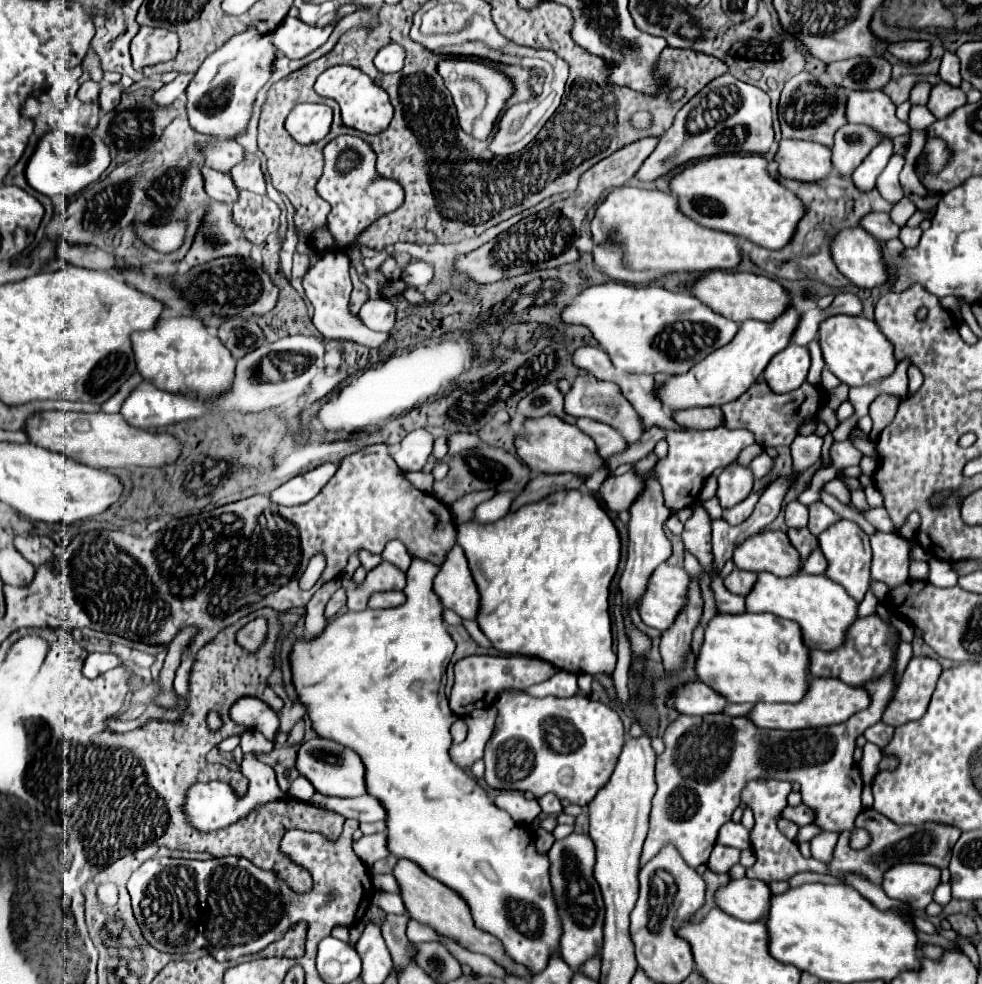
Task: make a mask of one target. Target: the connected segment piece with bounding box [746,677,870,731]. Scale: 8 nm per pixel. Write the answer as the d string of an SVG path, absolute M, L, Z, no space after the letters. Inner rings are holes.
M812 677L808 681L808 691L802 701L798 703L756 703L754 709L746 715L746 719L750 719L760 729L794 731L794 729L844 723L856 711L862 711L864 707L868 707L868 703L870 703L870 697L862 687L850 687L846 683L840 683L838 679Z

